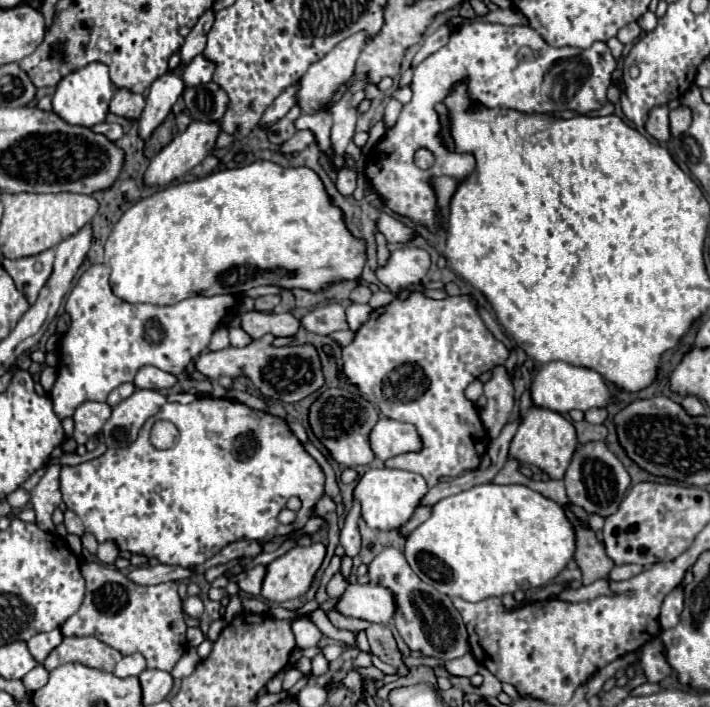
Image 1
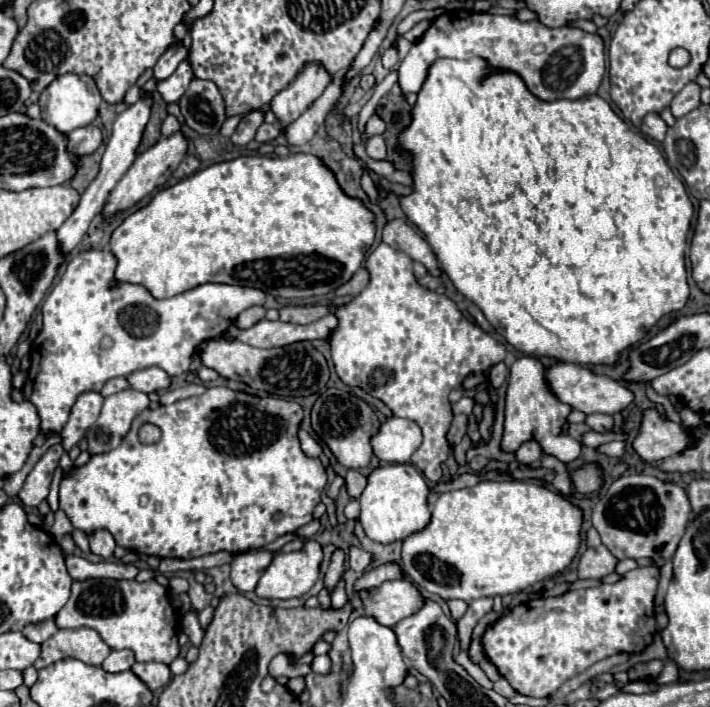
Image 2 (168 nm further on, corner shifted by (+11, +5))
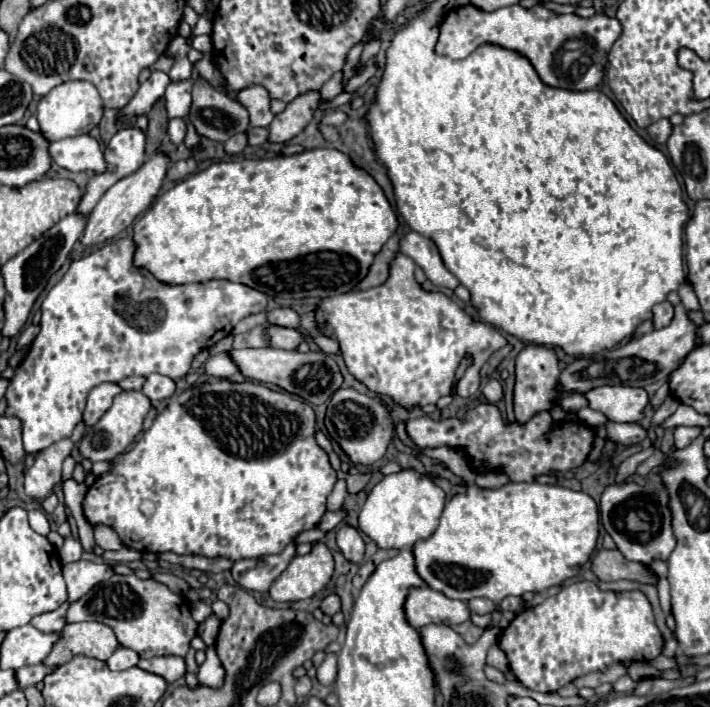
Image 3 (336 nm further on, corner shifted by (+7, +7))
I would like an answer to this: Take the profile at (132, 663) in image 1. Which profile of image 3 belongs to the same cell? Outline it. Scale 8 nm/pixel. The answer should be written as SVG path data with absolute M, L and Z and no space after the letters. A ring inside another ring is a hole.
M118 647L110 657L108 657L108 667L112 671L122 671L122 669L130 669L138 663L138 653L132 651L132 649L126 649L126 647Z

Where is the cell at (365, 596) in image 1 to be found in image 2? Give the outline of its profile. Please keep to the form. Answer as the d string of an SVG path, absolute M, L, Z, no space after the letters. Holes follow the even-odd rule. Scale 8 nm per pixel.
M386 581L374 593L360 591L364 601L364 613L376 617L382 625L394 627L404 617L420 611L424 605L424 595L410 581Z

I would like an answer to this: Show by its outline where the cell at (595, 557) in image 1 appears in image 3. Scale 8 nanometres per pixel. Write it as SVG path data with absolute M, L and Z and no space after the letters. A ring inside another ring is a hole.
M600 549L592 557L592 573L600 581L632 579L640 583L656 583L654 573L646 565L624 559L618 549Z

